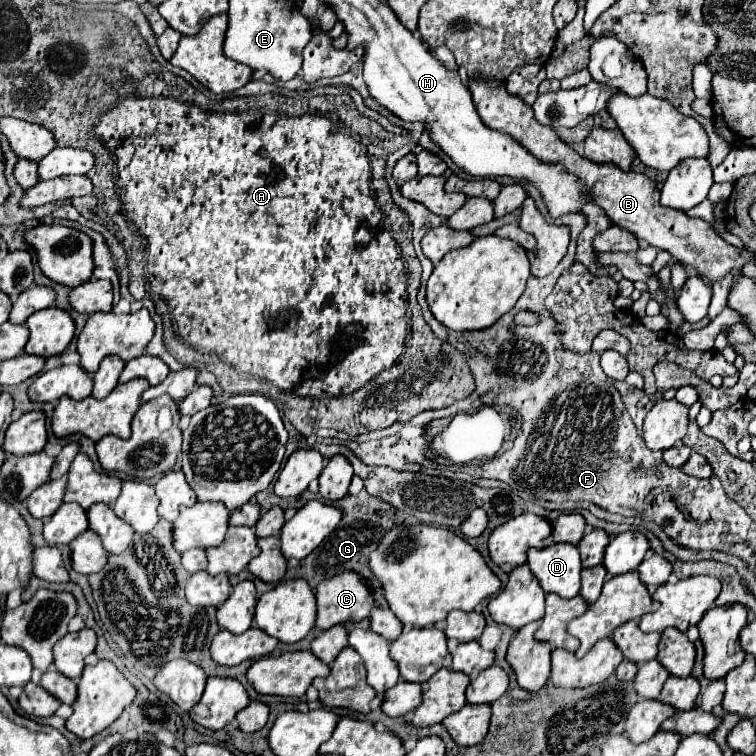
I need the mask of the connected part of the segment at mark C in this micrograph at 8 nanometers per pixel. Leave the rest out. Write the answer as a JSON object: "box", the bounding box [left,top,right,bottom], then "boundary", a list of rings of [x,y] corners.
{"box":[315,573,373,631],"boundary":[[[341,573],[333,581],[323,581],[317,587],[317,617],[315,627],[325,631],[347,621],[369,617],[373,597],[357,573]]]}

